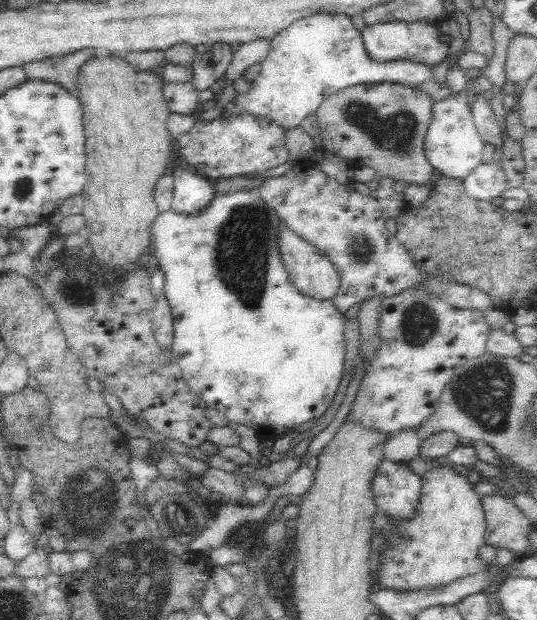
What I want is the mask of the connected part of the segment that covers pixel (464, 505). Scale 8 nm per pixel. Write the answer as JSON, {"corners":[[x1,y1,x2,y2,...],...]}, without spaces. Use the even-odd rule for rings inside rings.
{"corners":[[445,460,437,461,422,476,422,486,412,518,393,518,387,515,392,530,377,530,384,539,384,550,378,554,380,562,374,571,378,588,383,590,404,592,436,591,446,589,460,578,480,575,483,571,494,571,498,564,485,562,480,558,480,548,485,546,486,520,480,504,480,499,466,480,466,472,452,466]]}

